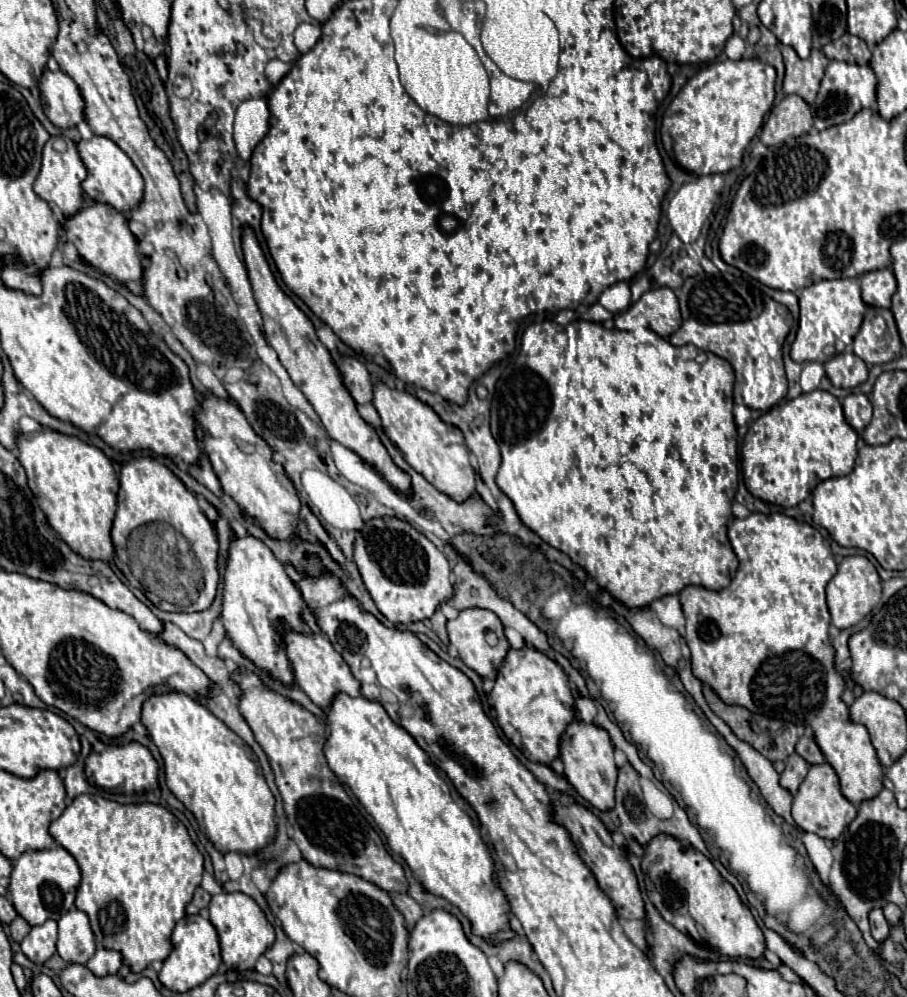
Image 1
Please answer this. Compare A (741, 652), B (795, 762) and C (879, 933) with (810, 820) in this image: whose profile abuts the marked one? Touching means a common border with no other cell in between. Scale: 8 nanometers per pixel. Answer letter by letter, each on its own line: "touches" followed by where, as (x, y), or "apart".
A: touches (839, 783)
B: touches (802, 781)
C: apart

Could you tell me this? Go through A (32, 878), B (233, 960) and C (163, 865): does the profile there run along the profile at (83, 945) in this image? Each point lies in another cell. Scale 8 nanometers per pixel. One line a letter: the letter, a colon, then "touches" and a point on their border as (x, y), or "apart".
A: touches (65, 913)
B: apart
C: touches (89, 924)

